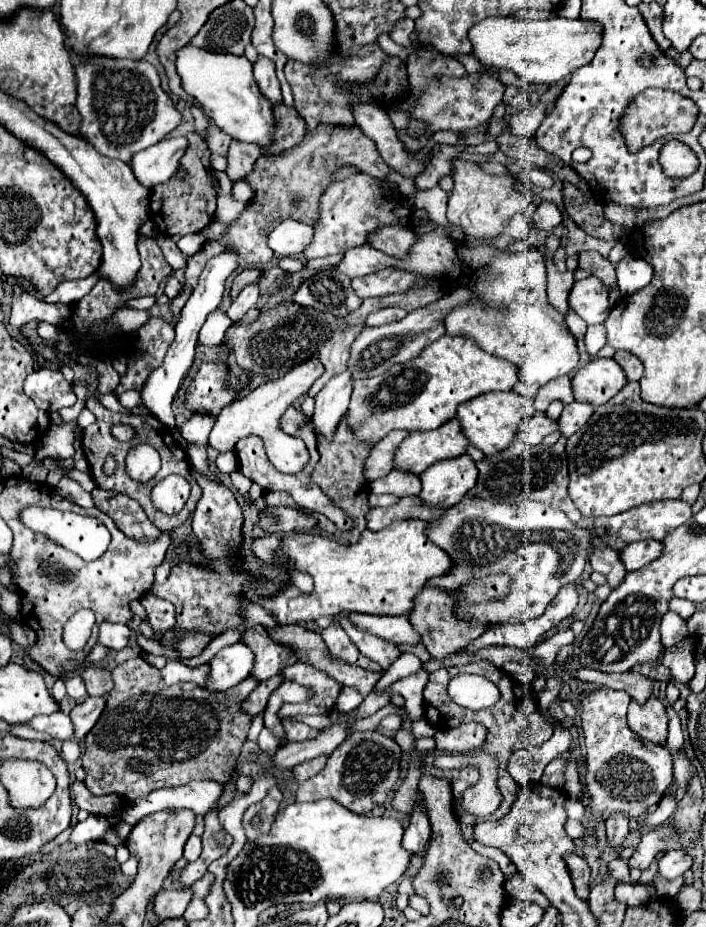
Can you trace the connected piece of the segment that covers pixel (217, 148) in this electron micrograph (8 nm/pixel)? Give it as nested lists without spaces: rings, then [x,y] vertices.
[[[210,122],[207,136],[206,143],[208,144],[211,153],[226,157],[232,138],[227,134],[223,134],[213,122]]]

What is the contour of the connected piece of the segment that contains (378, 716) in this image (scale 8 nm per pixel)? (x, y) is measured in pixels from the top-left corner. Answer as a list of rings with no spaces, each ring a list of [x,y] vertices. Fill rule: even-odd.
[[[388,704],[384,708],[380,708],[374,716],[370,718],[360,718],[360,720],[354,720],[352,726],[348,726],[350,732],[356,732],[356,730],[372,730],[372,728],[378,728],[380,726],[380,720],[388,714],[397,714],[401,717],[402,721],[411,721],[408,712],[404,708],[396,707],[394,704]]]

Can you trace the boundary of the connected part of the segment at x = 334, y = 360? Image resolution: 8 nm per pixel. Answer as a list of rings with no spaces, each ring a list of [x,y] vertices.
[[[346,328],[344,332],[336,332],[336,336],[320,350],[320,362],[324,366],[324,374],[312,384],[312,388],[308,390],[308,396],[316,396],[324,384],[346,370],[346,360],[348,360],[348,352],[350,352],[350,344],[356,338],[360,330],[358,328]]]

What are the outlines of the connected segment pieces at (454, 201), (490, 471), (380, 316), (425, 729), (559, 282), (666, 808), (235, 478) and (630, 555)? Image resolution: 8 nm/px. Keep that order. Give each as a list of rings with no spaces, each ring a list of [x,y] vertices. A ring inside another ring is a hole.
[[[454,160],[454,166],[456,166],[454,192],[448,200],[448,222],[452,222],[454,226],[460,226],[466,236],[484,238],[484,240],[498,238],[504,232],[508,220],[532,204],[532,198],[534,198],[532,192],[520,194],[512,190],[512,182],[514,182],[512,176],[506,176],[506,178],[488,176],[474,162]]]
[[[560,436],[560,440],[554,446],[528,446],[524,442],[512,442],[504,452],[498,452],[496,456],[486,456],[484,460],[476,462],[480,472],[478,484],[468,492],[468,496],[480,496],[510,504],[518,504],[522,500],[536,500],[542,504],[550,504],[554,508],[562,508],[566,516],[576,524],[582,516],[568,496],[568,468],[564,446],[564,436]]]
[[[382,308],[382,310],[372,312],[372,316],[368,316],[366,326],[384,326],[384,324],[402,320],[404,316],[406,316],[406,312],[402,308]]]
[[[425,718],[412,723],[412,732],[417,739],[423,737],[434,737],[437,731],[438,729],[436,726],[429,723]]]
[[[544,252],[544,262],[546,262],[546,270],[548,270],[548,302],[562,314],[568,314],[568,292],[575,282],[575,271],[558,272],[554,262],[552,262],[552,254]]]
[[[673,796],[665,797],[658,805],[657,810],[653,814],[647,815],[642,820],[642,823],[643,825],[646,825],[648,827],[651,826],[657,827],[670,817],[675,808],[676,808],[675,798]]]
[[[233,472],[230,475],[230,477],[231,477],[232,483],[236,485],[237,489],[242,494],[242,496],[246,500],[250,500],[248,491],[249,491],[249,488],[251,487],[251,485],[253,484],[253,482],[250,481],[250,479],[246,478],[241,473]]]
[[[658,540],[632,542],[632,544],[628,544],[628,548],[624,548],[620,552],[620,560],[628,572],[650,564],[652,560],[656,560],[656,556],[660,556],[660,542]]]

